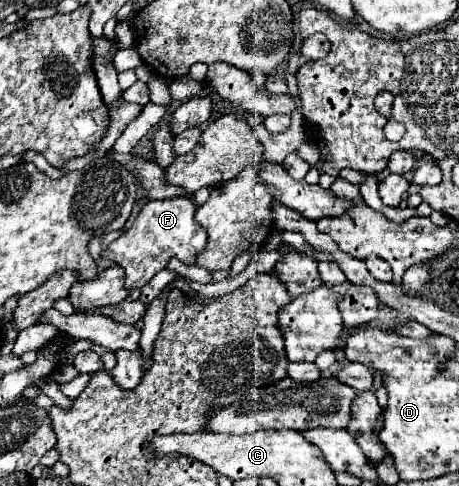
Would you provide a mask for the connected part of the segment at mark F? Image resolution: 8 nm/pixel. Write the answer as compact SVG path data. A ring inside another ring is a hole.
M176 196L168 200L150 200L142 206L130 230L116 238L104 252L102 258L114 260L126 272L126 288L142 288L166 262L176 256L186 264L194 264L196 254L206 246L206 230L194 220L196 204L190 196Z

